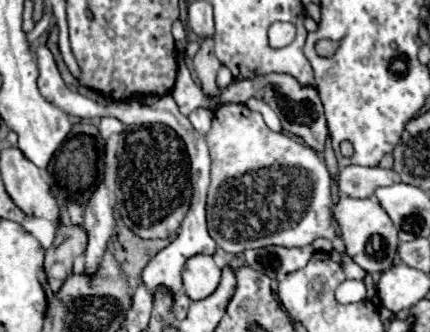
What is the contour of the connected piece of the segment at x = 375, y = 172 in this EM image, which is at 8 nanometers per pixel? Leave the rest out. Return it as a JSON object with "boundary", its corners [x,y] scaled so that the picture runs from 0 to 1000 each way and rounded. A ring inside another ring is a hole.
{"boundary":[[[805,500],[786,524],[786,566],[814,596],[860,596],[874,566],[907,560],[921,548],[921,524],[893,506],[851,500]]]}

